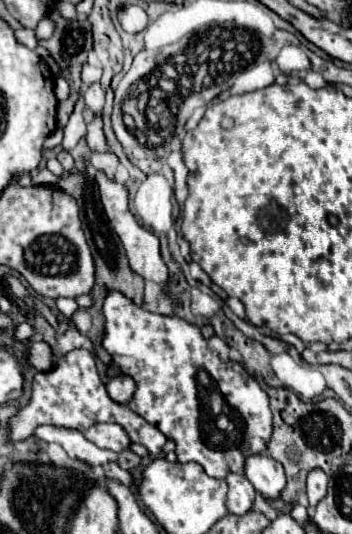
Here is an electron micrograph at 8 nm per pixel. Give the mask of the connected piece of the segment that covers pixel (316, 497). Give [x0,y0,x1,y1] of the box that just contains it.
[307,470,327,506]

